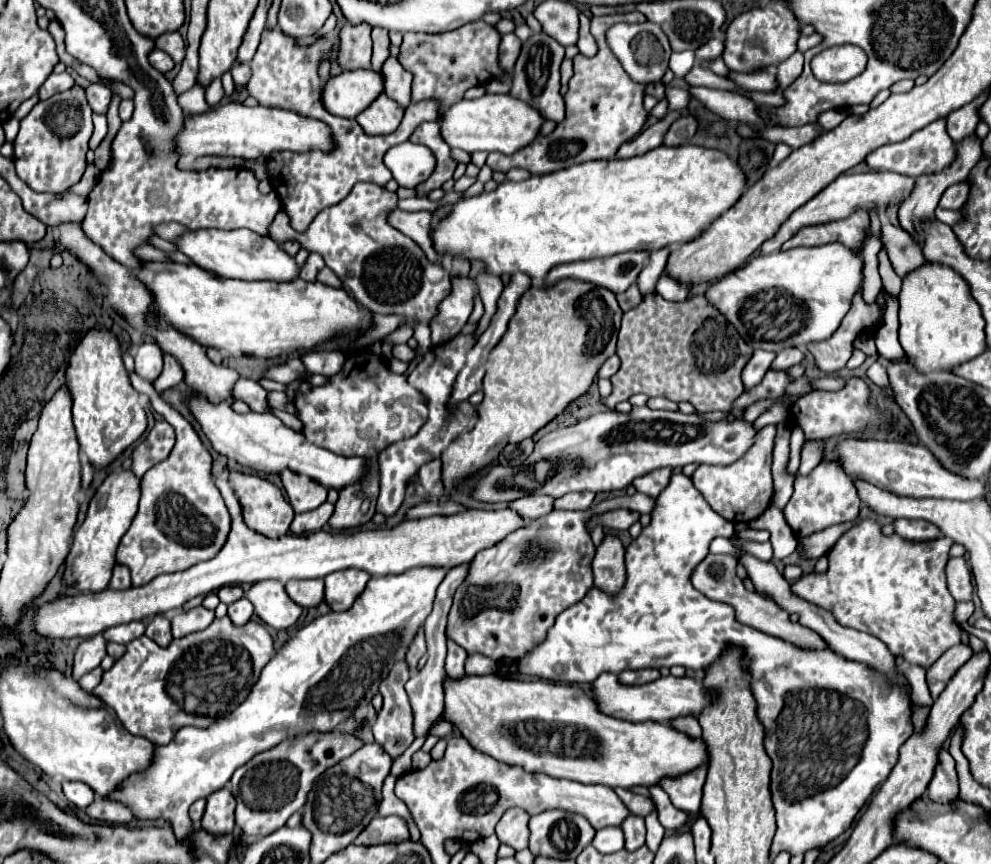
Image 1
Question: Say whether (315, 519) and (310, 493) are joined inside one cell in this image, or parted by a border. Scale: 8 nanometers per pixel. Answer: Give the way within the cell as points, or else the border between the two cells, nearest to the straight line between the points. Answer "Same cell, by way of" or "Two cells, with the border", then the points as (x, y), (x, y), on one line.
Two cells, with the border (295, 513), (301, 514), (315, 510), (320, 504), (324, 504), (327, 501)

